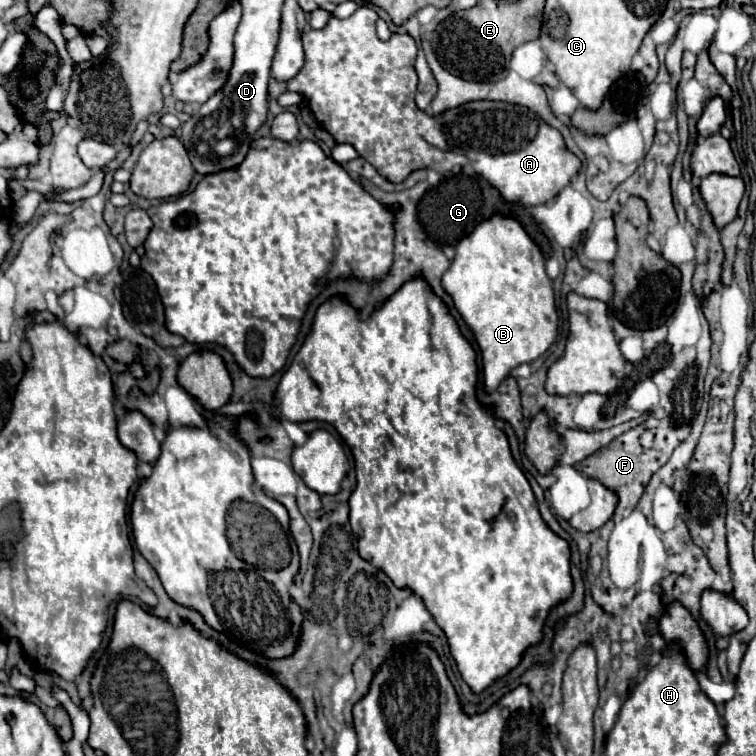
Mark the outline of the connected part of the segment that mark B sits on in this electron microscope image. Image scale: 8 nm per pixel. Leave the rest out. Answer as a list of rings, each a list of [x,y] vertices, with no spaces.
[[[494,214],[490,220],[484,220],[474,228],[472,234],[462,238],[456,246],[456,256],[442,278],[442,288],[450,294],[454,308],[472,330],[480,354],[482,354],[482,378],[484,390],[494,392],[504,378],[518,364],[532,362],[544,354],[558,334],[558,314],[554,304],[552,280],[546,276],[544,258],[532,238],[524,232],[520,222],[514,218]]]

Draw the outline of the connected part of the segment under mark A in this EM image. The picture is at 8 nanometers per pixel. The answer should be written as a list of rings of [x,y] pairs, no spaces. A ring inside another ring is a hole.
[[[362,6],[352,16],[338,20],[330,18],[322,30],[310,30],[304,34],[302,44],[306,52],[306,62],[296,78],[288,82],[288,90],[298,92],[304,96],[310,110],[316,114],[318,124],[334,136],[338,144],[350,144],[356,148],[358,156],[368,160],[380,176],[388,182],[402,182],[414,170],[434,166],[434,162],[422,162],[416,144],[426,142],[430,148],[440,150],[446,154],[446,168],[454,164],[448,160],[448,154],[458,154],[464,158],[462,164],[470,164],[476,174],[488,180],[504,200],[518,202],[522,206],[538,206],[550,202],[562,188],[570,184],[570,180],[578,174],[580,160],[568,152],[562,134],[548,126],[536,112],[508,102],[492,102],[492,100],[474,100],[462,106],[452,108],[452,112],[444,112],[436,118],[428,116],[420,110],[414,102],[416,94],[416,72],[414,72],[414,58],[416,58],[416,44],[408,34],[392,34],[390,40],[382,42],[376,36],[374,24],[378,16],[372,8]]]

